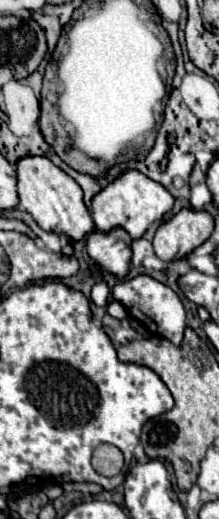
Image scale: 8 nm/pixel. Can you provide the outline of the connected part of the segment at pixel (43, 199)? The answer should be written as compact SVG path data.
M35 156L35 158L19 160L17 178L19 178L21 210L29 212L33 216L33 220L45 232L65 234L67 238L77 242L95 230L91 212L87 210L87 206L83 202L83 192L81 192L79 184L71 176L67 176L61 168L57 168L49 158Z

